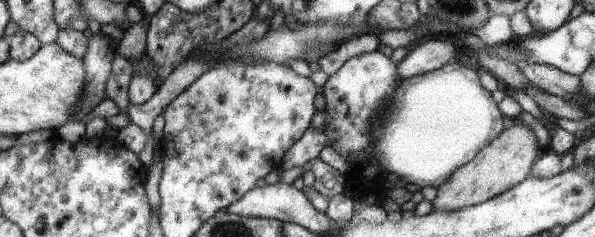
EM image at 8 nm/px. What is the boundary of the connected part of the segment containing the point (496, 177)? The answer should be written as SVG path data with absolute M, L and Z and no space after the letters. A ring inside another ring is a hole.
M507 122L497 137L494 137L469 163L456 169L451 178L438 187L438 195L431 202L433 209L458 211L492 200L496 195L507 192L514 185L527 180L536 157L538 157L538 139L532 133L532 129L522 123L511 125Z

